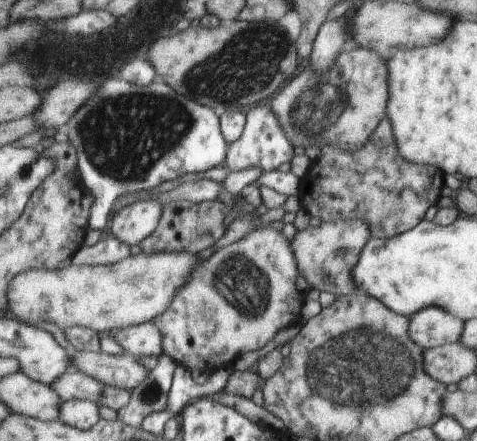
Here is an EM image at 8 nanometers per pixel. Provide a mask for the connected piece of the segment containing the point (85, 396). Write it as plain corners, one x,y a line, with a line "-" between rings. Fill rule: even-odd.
74,368
66,369
65,374
49,384
54,391
61,395
63,403
71,399
90,400
97,403
102,399
105,385
100,381
76,371

